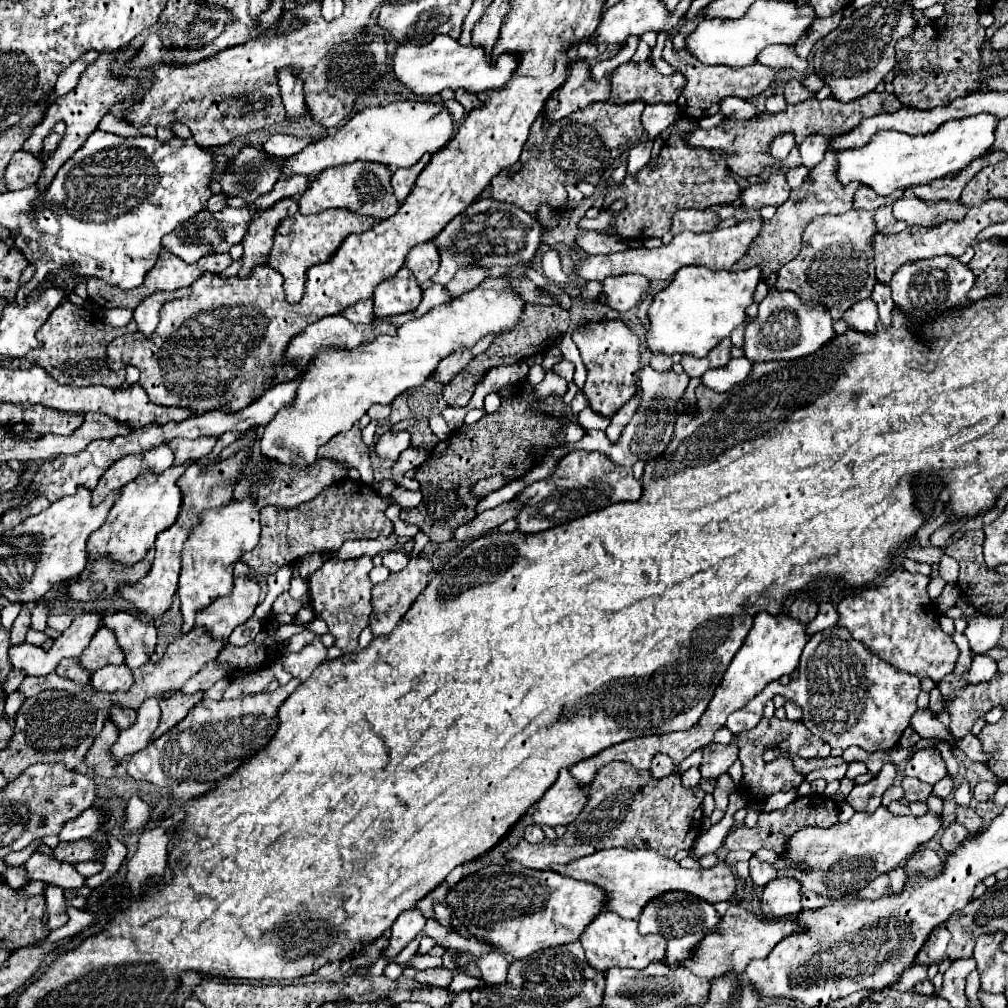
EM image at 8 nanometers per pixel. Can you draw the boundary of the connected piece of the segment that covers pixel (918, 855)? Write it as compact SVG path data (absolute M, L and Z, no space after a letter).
M924 845L924 847L916 849L908 857L904 869L908 873L916 873L918 871L918 873L930 873L930 877L934 877L934 873L938 873L938 869L942 869L942 857L934 849L928 849Z

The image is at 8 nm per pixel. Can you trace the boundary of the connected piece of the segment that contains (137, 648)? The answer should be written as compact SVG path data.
M120 611L120 613L106 615L104 625L116 633L116 641L126 657L124 663L130 669L144 665L154 653L156 627L148 619Z

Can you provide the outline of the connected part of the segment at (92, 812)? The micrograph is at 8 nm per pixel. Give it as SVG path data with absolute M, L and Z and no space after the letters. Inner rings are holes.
M86 809L80 817L76 817L74 821L68 821L62 831L58 833L60 841L78 841L78 839L86 839L92 833L96 833L100 829L100 821L104 819L104 813L100 809Z

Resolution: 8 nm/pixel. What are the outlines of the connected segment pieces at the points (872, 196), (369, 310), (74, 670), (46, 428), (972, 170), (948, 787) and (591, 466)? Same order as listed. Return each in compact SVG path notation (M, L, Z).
M860 185L858 191L856 191L856 197L854 197L854 207L856 207L856 209L866 209L866 211L878 209L878 207L882 207L882 205L892 205L900 195L902 195L902 191L894 191L894 193L888 195L888 197L880 197L880 195L876 195L870 187Z
M366 299L360 301L358 305L352 305L350 309L346 309L344 313L346 319L350 319L352 323L370 323L374 319L374 299Z
M66 659L66 661L60 661L58 669L56 669L58 675L62 677L70 677L74 681L80 681L80 683L88 683L90 681L90 675L78 667L78 661L76 659Z
M30 405L24 411L24 421L38 421L38 435L56 433L68 435L84 421L84 413L66 413L56 409L44 409L42 405Z
M992 151L992 153L986 153L982 157L978 157L976 161L972 161L966 169L962 169L956 177L944 177L944 179L938 179L938 181L932 181L930 185L922 185L922 187L914 187L912 191L924 199L924 201L938 201L938 199L958 199L962 189L966 187L966 183L984 167L992 165L992 163L998 163L1006 157L1006 151Z
M946 775L942 781L938 781L938 783L934 785L934 795L940 797L940 799L946 799L946 797L952 793L952 789L954 789L954 781Z
M576 449L560 459L556 473L552 477L534 481L532 485L524 487L514 497L514 501L520 505L520 511L516 515L518 531L524 535L540 533L550 527L574 521L592 511L604 509L612 503L636 501L640 495L642 495L642 485L640 485L640 481L636 481L632 477L630 467L614 465L602 453Z

